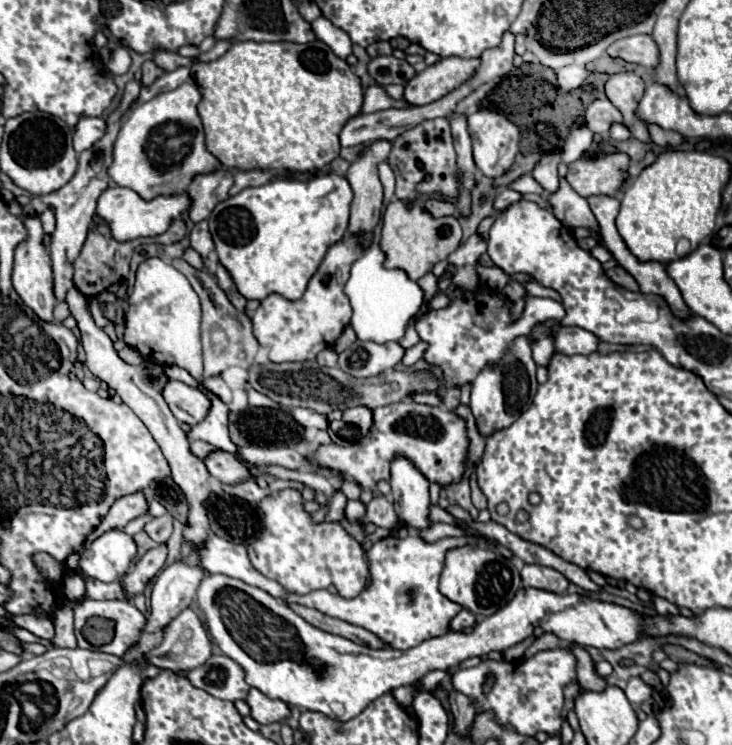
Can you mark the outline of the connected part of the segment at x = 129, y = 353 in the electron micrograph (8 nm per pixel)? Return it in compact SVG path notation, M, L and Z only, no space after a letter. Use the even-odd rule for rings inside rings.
M129 346L120 350L118 355L122 358L122 360L130 365L139 365L143 361L142 356L140 356L134 348L130 348Z

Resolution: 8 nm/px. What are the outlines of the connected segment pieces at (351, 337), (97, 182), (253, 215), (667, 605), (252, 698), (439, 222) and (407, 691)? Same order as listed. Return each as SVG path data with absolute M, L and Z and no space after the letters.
M347 326L338 340L334 343L333 349L339 354L343 352L346 348L350 347L357 339L356 333L351 326Z
M130 80L126 84L118 106L112 112L108 112L108 116L104 118L106 120L104 136L92 148L84 150L78 156L78 170L76 170L74 178L66 186L62 186L60 190L56 190L52 194L32 198L30 203L24 208L26 215L40 215L49 205L54 208L54 212L58 212L56 214L56 232L52 234L52 244L50 244L56 300L64 300L66 292L74 286L74 282L72 282L72 262L80 254L80 248L82 248L82 244L86 240L90 224L94 222L96 202L98 202L100 194L108 188L108 182L110 182L108 168L114 162L114 142L116 142L116 136L118 136L118 132L122 128L122 122L124 122L128 110L134 106L134 102L136 102L136 98L140 94L140 88L142 88L142 84L138 80Z
M322 174L308 180L278 178L264 186L248 186L240 194L220 202L212 210L208 222L220 264L230 272L238 292L248 300L262 300L272 292L284 296L286 300L302 298L328 248L340 242L346 234L352 196L352 188L344 176Z
M650 594L650 596L652 596L652 606L658 614L678 614L678 608L672 602L668 602L666 598L660 598L656 594Z
M250 688L250 694L246 698L248 706L252 708L252 718L258 724L272 724L272 722L286 722L290 718L290 706L280 700L266 698L260 690Z
M394 200L388 202L384 210L384 224L380 232L380 248L386 254L386 268L402 268L410 274L410 278L420 280L424 274L432 272L436 262L446 260L462 240L462 228L456 216L434 218L424 206L416 200Z
M400 686L396 690L390 690L390 694L394 696L394 700L400 704L400 706L410 706L412 698L414 698L414 686Z

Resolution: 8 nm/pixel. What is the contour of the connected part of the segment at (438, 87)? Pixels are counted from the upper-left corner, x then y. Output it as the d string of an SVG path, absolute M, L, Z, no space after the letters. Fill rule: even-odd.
M456 56L442 58L436 64L428 66L424 72L416 74L412 80L408 80L404 98L416 106L440 100L448 92L460 88L464 82L474 78L478 66L480 58L470 58L470 60Z

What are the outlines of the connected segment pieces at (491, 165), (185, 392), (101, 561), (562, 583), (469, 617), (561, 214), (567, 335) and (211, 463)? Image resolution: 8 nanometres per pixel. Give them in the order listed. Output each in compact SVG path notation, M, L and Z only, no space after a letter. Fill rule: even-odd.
M478 108L476 114L468 114L468 132L474 148L474 162L484 176L496 178L512 166L512 160L520 148L520 130L512 124L502 112L494 112L488 108Z
M168 380L162 396L178 422L186 422L190 426L202 422L210 408L210 400L198 388L192 388L178 380Z
M110 530L96 538L90 548L80 556L78 570L82 576L100 582L118 580L132 564L136 556L136 544L132 536L122 530Z
M526 564L522 568L522 584L550 590L556 594L564 594L568 590L570 582L554 568L546 568L546 566L538 566L538 564Z
M460 610L448 624L448 630L450 632L460 632L460 630L466 630L466 628L472 628L474 626L474 614L470 614L468 610Z
M566 180L560 182L560 188L552 194L546 194L548 208L566 228L596 228L594 214L580 194L576 194Z
M562 326L556 332L556 340L554 340L554 348L560 354L572 356L572 354L592 354L596 352L596 344L598 338L582 328L568 328Z
M212 450L204 458L204 464L214 478L218 478L220 482L226 482L226 484L234 484L234 482L240 482L250 476L246 466L242 466L230 452L224 452L224 450Z

